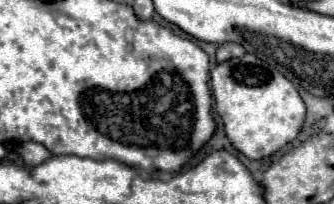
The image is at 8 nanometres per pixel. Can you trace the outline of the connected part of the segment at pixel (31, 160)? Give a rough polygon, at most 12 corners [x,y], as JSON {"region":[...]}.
{"region":[[23,142],[19,154],[25,164],[41,164],[51,152],[39,142]]}

